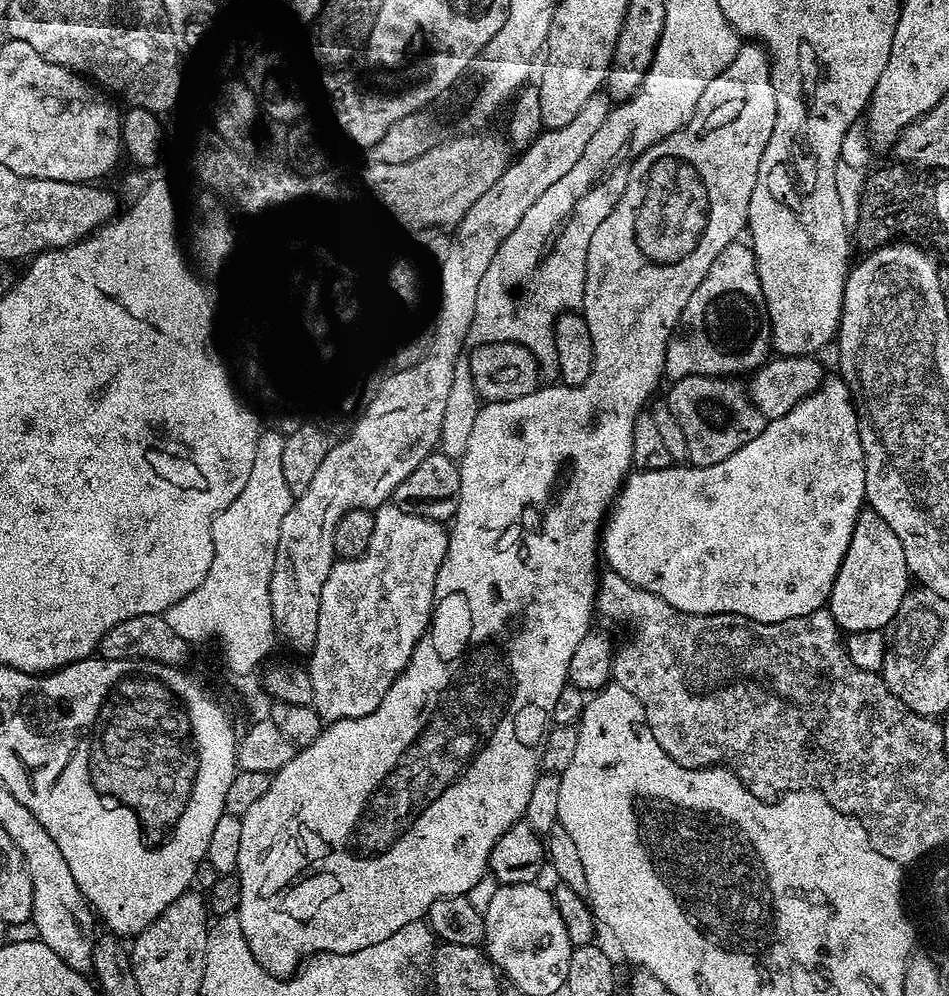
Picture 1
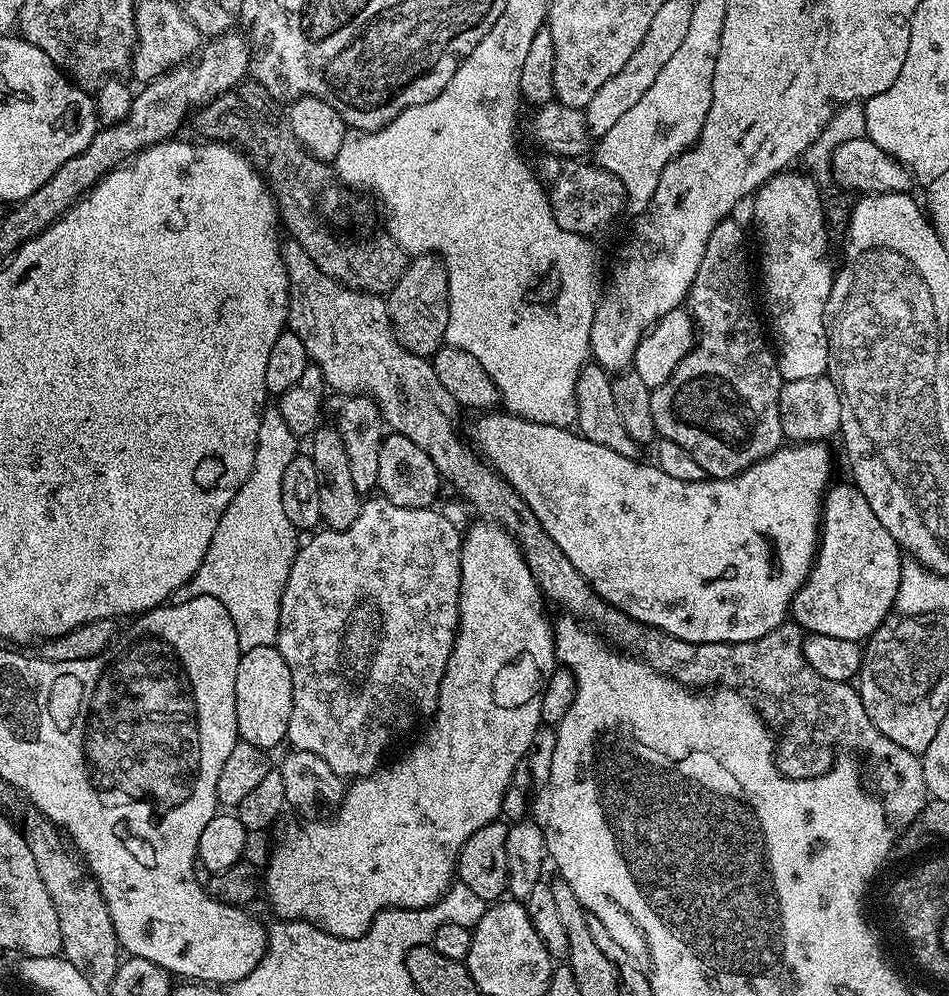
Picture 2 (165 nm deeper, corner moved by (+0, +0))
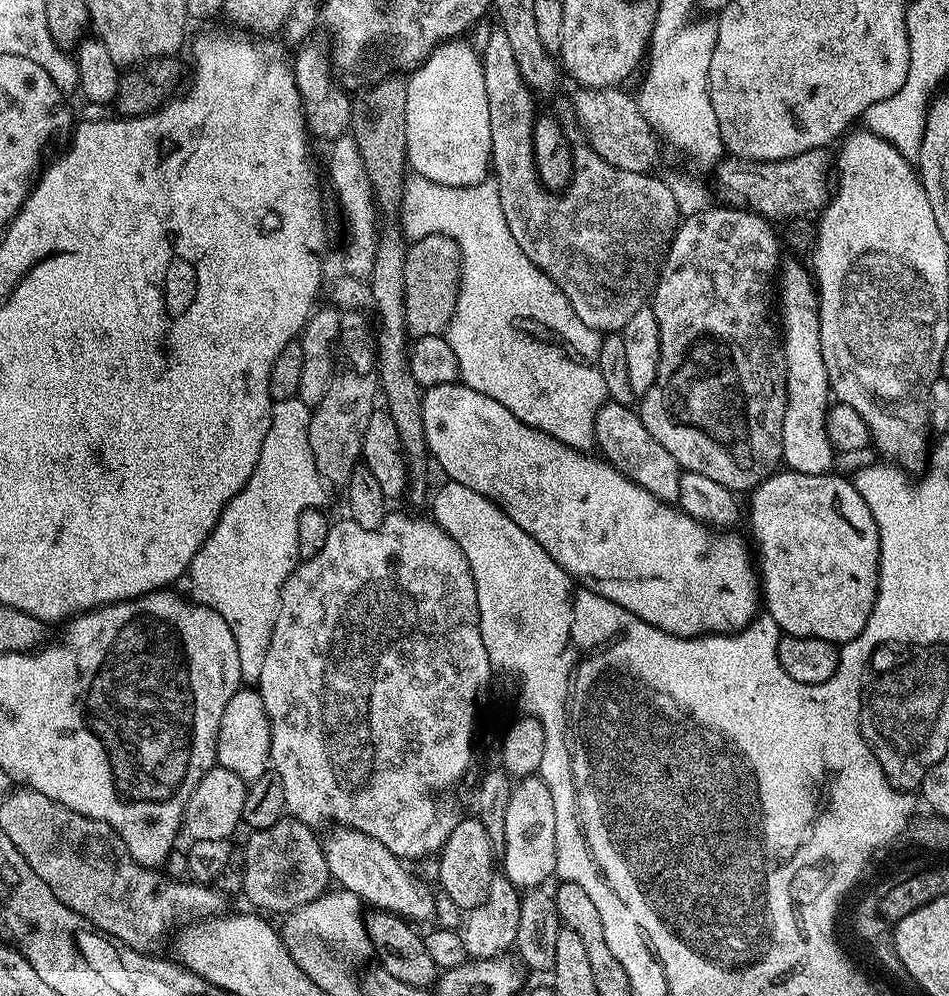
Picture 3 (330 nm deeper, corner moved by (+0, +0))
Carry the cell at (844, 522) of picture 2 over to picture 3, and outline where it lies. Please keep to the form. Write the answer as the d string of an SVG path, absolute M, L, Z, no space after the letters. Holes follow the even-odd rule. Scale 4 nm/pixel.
M777 470L765 478L759 486L752 489L750 493L752 505L746 508L746 520L748 516L749 522L752 523L753 537L751 536L751 539L754 541L755 555L758 557L758 579L762 589L763 607L768 607L765 608L767 615L772 616L774 622L778 622L781 633L789 636L822 638L839 646L848 640L853 640L858 634L862 634L862 626L866 626L866 622L874 610L876 591L880 581L880 531L874 522L874 514L870 514L870 506L866 506L862 494L858 494L855 483L851 479L843 480L842 477L836 475L811 476L810 474Z

